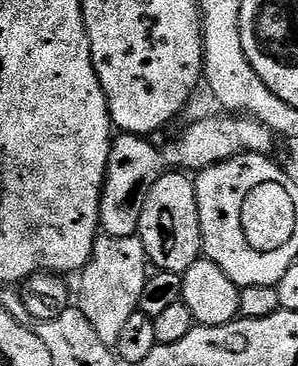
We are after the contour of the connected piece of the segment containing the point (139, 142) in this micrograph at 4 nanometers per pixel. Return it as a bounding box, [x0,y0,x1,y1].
[100,113,276,238]

